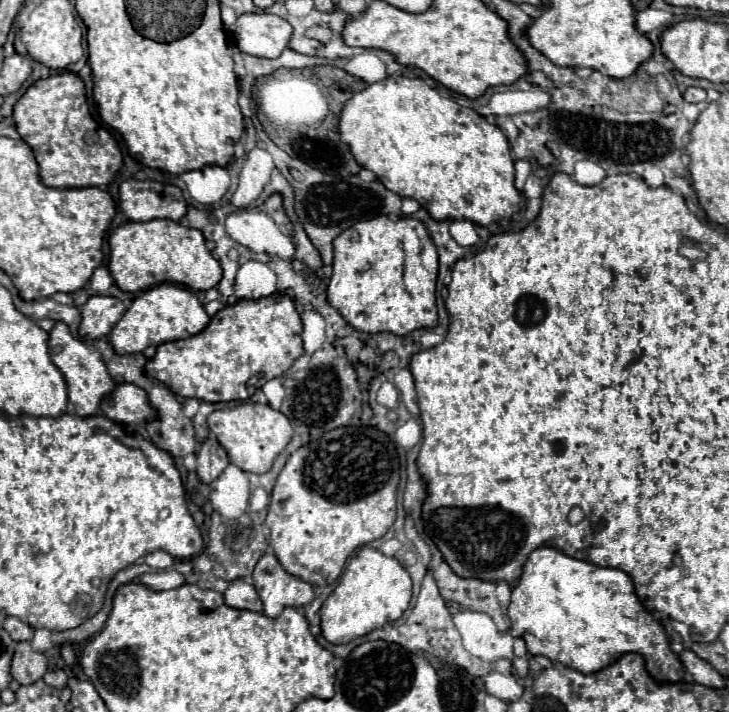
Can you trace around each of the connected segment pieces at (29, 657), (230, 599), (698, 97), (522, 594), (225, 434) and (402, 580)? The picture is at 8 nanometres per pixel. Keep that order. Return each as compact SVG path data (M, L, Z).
M19 641L15 647L15 655L11 661L11 677L19 685L31 685L37 679L41 679L47 671L49 663L43 653L37 653L31 649L27 641Z
M235 579L229 583L229 589L223 593L225 603L229 607L237 609L249 609L249 611L263 611L263 603L255 591L253 585L249 585L243 579Z
M689 87L689 89L683 93L683 99L689 101L689 103L699 103L699 101L705 101L705 99L707 99L707 93L705 93L705 89Z
M539 547L527 559L527 569L511 589L507 609L511 635L527 643L531 655L549 657L581 673L595 673L623 653L639 653L657 681L681 681L683 665L671 651L663 625L641 605L633 581L621 569L597 567L565 555L555 547Z
M241 403L231 409L213 411L207 421L209 421L211 433L217 437L217 441L227 451L229 461L249 473L267 473L275 457L283 449L289 447L289 453L292 453L307 444L301 443L295 437L291 419L287 419L281 411L275 411L269 405L261 405L261 403Z
M361 547L353 553L335 591L321 607L321 631L329 643L349 643L371 633L385 623L397 621L411 601L411 577L395 559L373 547Z

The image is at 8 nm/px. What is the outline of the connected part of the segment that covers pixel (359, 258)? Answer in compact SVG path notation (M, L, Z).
M379 215L367 221L359 221L343 231L333 241L333 247L333 275L327 287L327 299L349 325L365 333L389 331L395 335L409 335L415 329L433 329L437 325L435 283L439 271L439 257L431 235L419 219L389 219L387 215Z

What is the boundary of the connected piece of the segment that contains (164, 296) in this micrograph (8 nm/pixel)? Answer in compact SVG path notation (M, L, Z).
M161 283L157 287L147 289L141 293L131 307L125 311L125 315L117 321L117 325L109 333L109 343L119 355L139 353L149 345L161 345L167 341L187 339L197 333L201 333L209 323L209 315L205 313L203 305L197 301L197 297L179 285Z

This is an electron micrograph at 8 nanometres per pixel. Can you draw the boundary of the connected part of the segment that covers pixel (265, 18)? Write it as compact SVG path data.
M243 13L231 27L231 35L243 53L275 59L291 41L291 25L279 15Z

